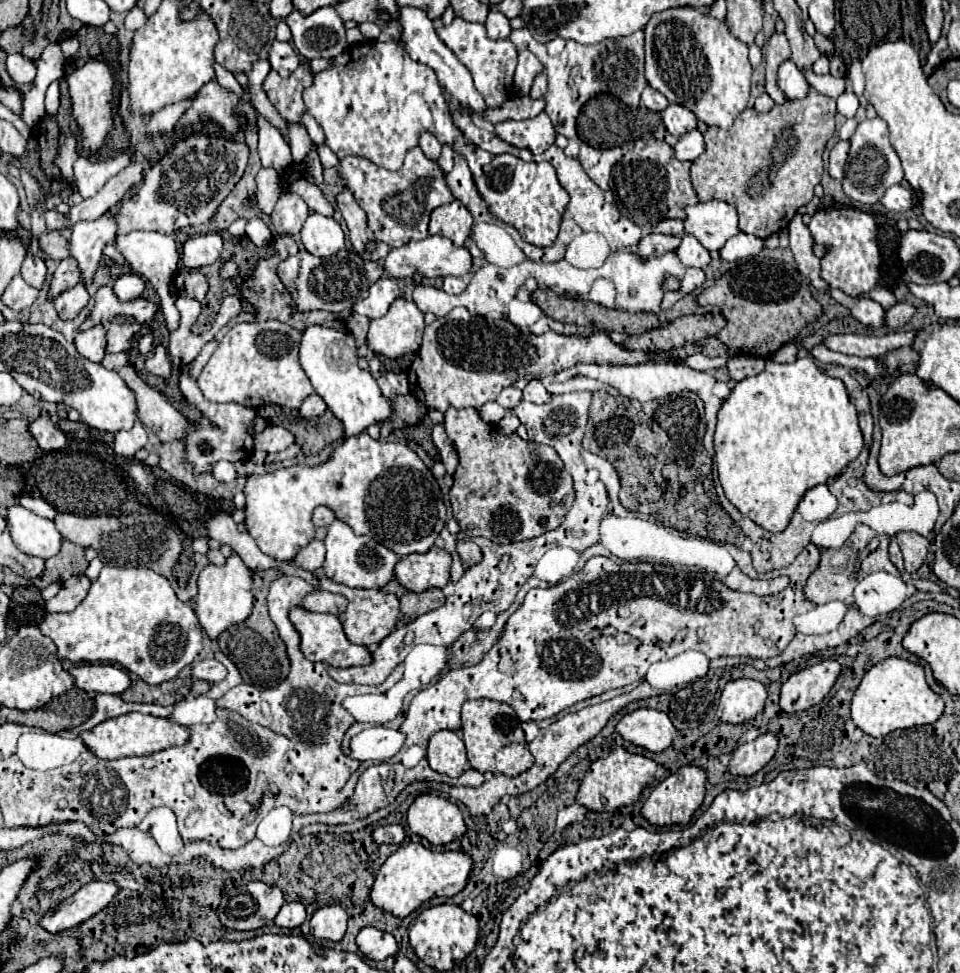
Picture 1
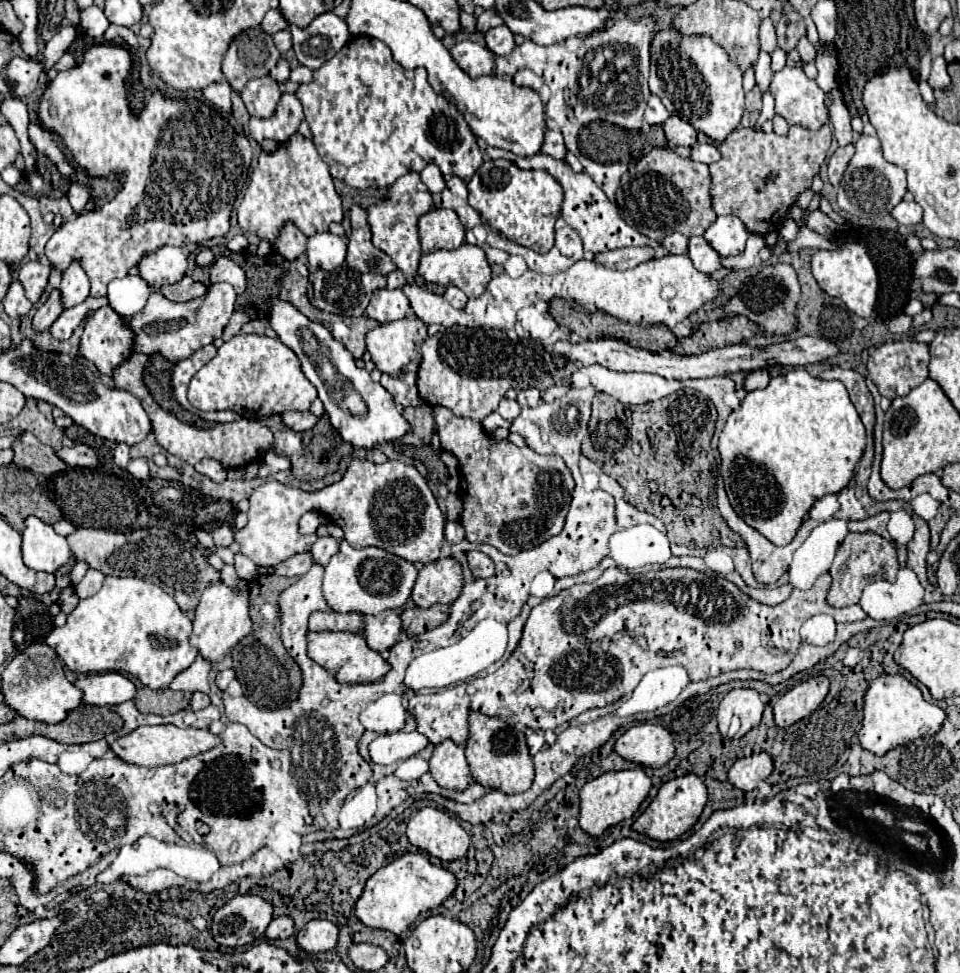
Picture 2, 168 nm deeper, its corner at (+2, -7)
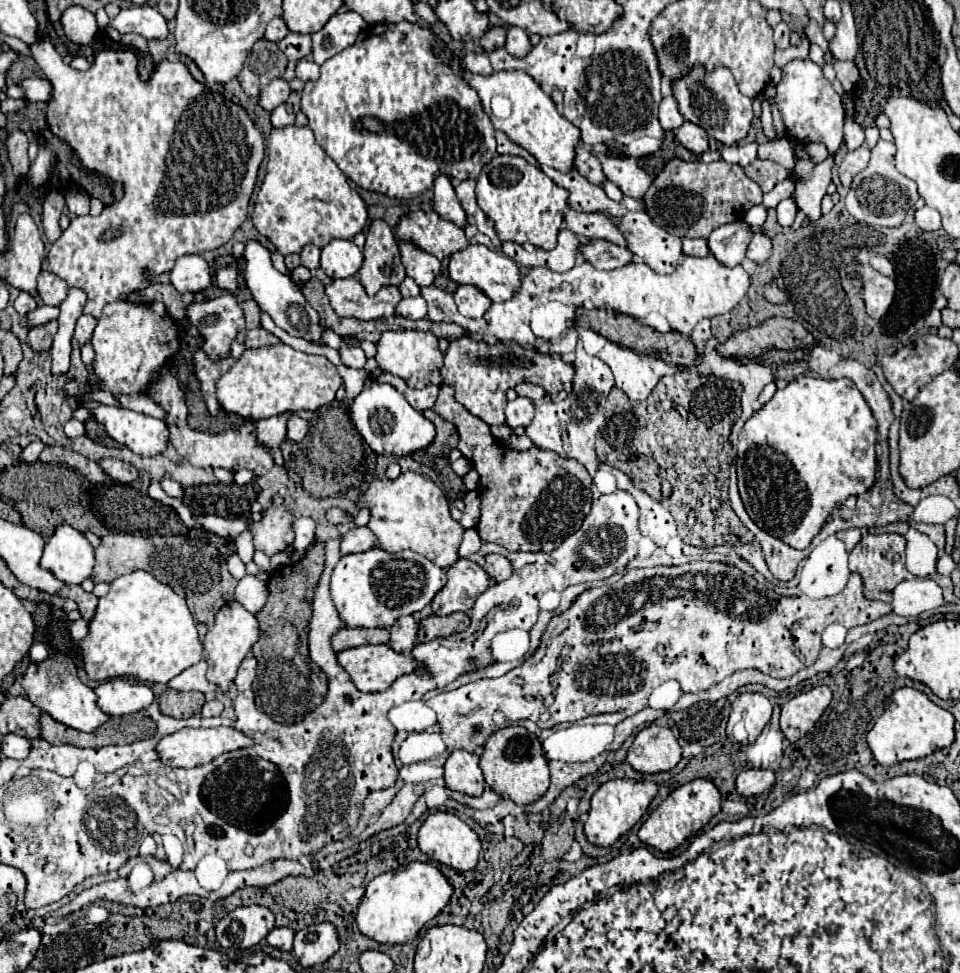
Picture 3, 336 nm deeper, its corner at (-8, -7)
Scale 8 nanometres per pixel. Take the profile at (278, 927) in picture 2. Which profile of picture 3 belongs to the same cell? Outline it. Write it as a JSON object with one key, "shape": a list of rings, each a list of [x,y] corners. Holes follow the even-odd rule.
{"shape":[[[279,927],[279,929],[273,929],[267,937],[265,937],[265,941],[271,945],[271,947],[277,947],[277,949],[281,949],[281,951],[291,951],[291,947],[293,947],[293,931],[291,929],[287,929],[287,927]]]}

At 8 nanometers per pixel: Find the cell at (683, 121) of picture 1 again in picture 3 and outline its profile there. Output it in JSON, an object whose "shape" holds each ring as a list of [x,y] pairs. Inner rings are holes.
{"shape":[[[685,121],[685,123],[675,131],[675,139],[677,139],[685,149],[689,149],[689,151],[695,153],[695,155],[701,155],[701,153],[705,153],[705,151],[709,149],[709,145],[707,145],[707,133],[705,133],[699,125],[689,123],[689,121]]]}

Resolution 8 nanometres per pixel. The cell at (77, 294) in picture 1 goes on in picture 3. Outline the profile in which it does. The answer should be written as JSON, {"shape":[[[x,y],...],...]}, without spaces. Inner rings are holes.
{"shape":[[[81,315],[79,317],[77,327],[75,327],[75,335],[73,335],[73,347],[75,349],[81,349],[91,339],[95,325],[97,325],[97,319],[93,315]]]}

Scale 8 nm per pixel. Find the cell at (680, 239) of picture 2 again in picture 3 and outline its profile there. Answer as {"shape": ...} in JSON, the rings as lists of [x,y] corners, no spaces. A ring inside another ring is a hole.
{"shape":[[[683,239],[683,253],[693,257],[707,257],[711,255],[705,239]]]}

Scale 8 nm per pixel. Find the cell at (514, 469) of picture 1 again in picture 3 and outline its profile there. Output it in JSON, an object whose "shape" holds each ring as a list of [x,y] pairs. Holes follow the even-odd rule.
{"shape":[[[441,385],[433,407],[443,419],[455,423],[459,431],[457,449],[473,463],[479,473],[481,517],[477,533],[481,541],[491,541],[507,551],[553,551],[573,535],[591,511],[591,475],[575,461],[559,457],[553,451],[531,447],[529,451],[513,451],[497,445],[489,433],[489,425],[471,415],[457,399],[455,389]]]}

